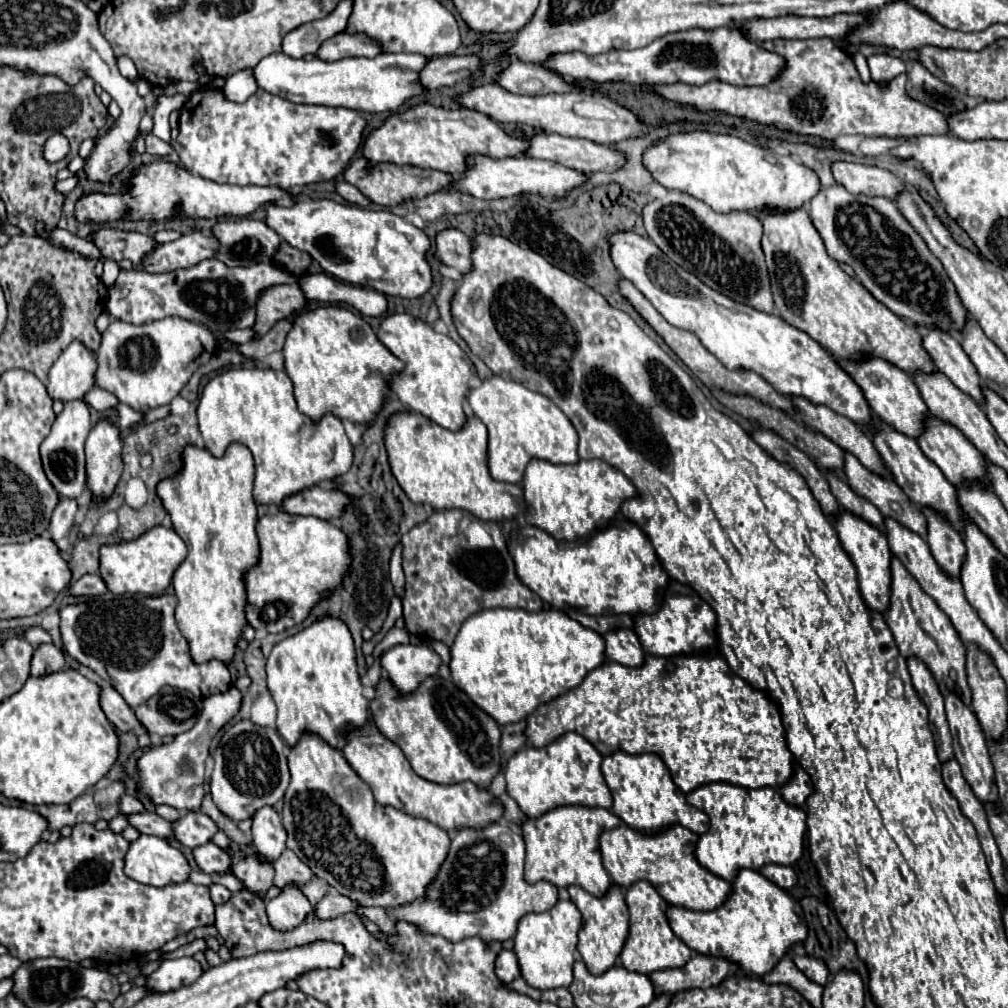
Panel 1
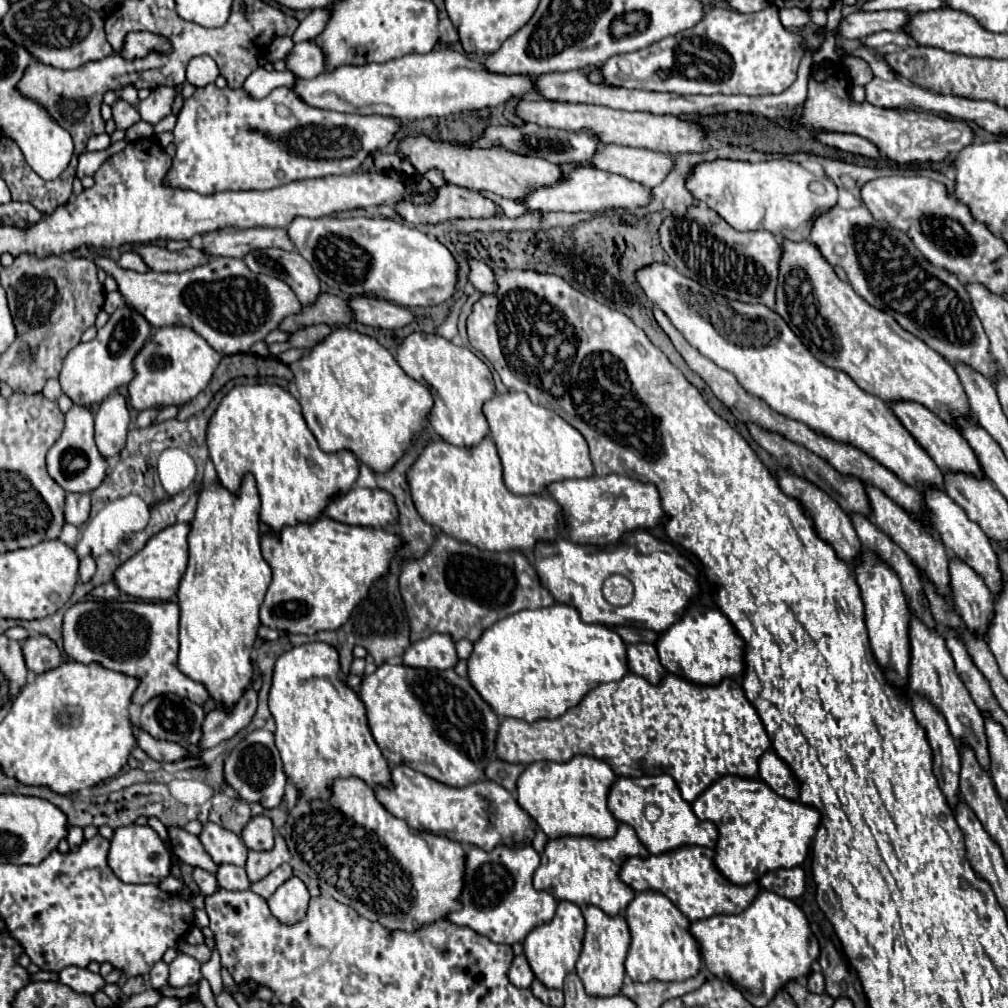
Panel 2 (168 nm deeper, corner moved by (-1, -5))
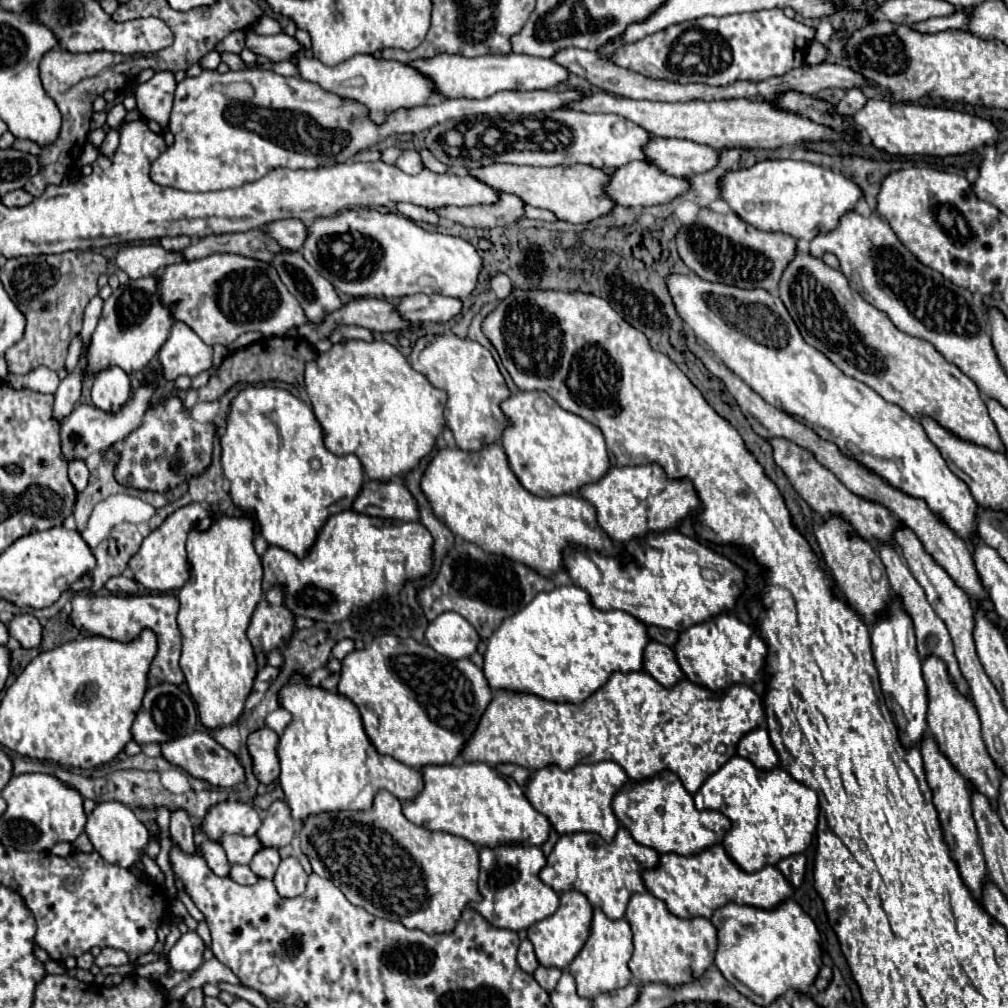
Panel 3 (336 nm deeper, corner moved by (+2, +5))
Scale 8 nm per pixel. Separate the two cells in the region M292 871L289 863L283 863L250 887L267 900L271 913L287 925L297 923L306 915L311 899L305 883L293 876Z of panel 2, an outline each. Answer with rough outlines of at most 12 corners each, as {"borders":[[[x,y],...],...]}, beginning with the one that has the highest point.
{"borders":[[[289,863],[251,883],[250,890],[267,900],[293,877]],[[296,876],[267,899],[281,923],[306,915],[311,895]]]}

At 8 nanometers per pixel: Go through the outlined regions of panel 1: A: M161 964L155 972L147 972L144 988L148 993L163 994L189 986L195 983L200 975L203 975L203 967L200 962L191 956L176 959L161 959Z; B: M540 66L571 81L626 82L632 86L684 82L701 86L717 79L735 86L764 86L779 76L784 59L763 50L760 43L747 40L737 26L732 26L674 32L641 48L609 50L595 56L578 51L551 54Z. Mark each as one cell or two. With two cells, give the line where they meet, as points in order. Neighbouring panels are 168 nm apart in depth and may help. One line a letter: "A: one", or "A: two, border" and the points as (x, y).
A: one
B: one

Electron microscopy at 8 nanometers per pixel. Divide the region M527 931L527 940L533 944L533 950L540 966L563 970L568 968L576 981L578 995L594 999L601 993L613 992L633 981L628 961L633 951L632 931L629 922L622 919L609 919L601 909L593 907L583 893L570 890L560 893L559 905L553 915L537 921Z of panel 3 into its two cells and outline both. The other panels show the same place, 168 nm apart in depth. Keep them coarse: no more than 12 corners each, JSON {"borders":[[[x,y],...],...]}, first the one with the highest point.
{"borders":[[[560,893],[526,929],[540,966],[568,968],[589,938],[593,908]],[[593,908],[589,938],[568,965],[594,999],[633,981],[629,922]]]}

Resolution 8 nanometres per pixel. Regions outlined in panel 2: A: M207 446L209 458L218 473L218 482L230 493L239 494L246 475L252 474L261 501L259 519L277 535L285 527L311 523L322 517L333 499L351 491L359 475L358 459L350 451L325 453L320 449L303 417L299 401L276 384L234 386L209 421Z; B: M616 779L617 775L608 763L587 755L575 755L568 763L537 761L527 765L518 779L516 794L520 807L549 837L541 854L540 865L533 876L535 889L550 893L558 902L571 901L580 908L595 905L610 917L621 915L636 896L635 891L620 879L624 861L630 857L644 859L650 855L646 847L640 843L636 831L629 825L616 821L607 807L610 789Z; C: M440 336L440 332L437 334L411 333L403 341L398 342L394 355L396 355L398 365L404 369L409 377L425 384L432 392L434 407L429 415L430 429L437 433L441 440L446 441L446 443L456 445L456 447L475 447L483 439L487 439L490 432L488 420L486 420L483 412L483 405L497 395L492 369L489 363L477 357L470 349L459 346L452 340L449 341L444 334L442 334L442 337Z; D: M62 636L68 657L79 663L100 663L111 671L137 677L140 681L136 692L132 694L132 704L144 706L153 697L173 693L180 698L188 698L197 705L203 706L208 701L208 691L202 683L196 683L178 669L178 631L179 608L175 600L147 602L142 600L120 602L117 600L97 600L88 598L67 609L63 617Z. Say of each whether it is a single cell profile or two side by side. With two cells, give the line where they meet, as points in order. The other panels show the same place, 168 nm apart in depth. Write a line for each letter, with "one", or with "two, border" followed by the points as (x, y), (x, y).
A: one
B: two, border (619, 823), (615, 833), (609, 838), (564, 835), (549, 839)
C: one
D: one

